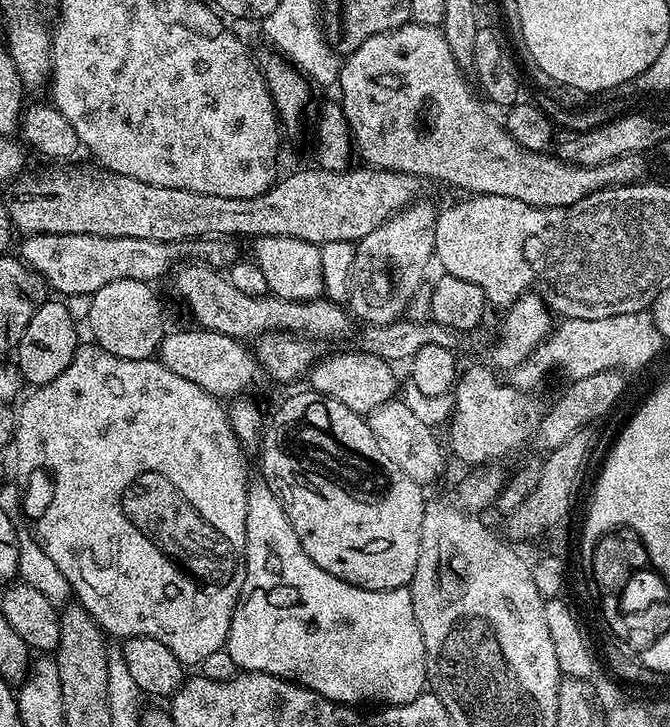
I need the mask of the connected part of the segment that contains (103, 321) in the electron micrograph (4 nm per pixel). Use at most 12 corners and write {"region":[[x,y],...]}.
{"region":[[106,282],[86,327],[102,350],[151,360],[166,325],[149,282]]}

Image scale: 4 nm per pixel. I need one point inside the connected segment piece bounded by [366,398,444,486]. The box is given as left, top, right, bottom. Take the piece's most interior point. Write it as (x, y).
(405, 438)

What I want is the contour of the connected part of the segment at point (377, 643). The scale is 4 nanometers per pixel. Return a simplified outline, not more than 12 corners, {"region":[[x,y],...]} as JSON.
{"region":[[253,479],[226,651],[349,706],[428,684],[408,588],[302,550]]}

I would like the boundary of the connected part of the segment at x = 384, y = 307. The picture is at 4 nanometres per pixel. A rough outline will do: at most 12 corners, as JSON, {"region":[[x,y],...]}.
{"region":[[409,204],[358,241],[346,301],[395,324],[434,260],[438,208]]}

